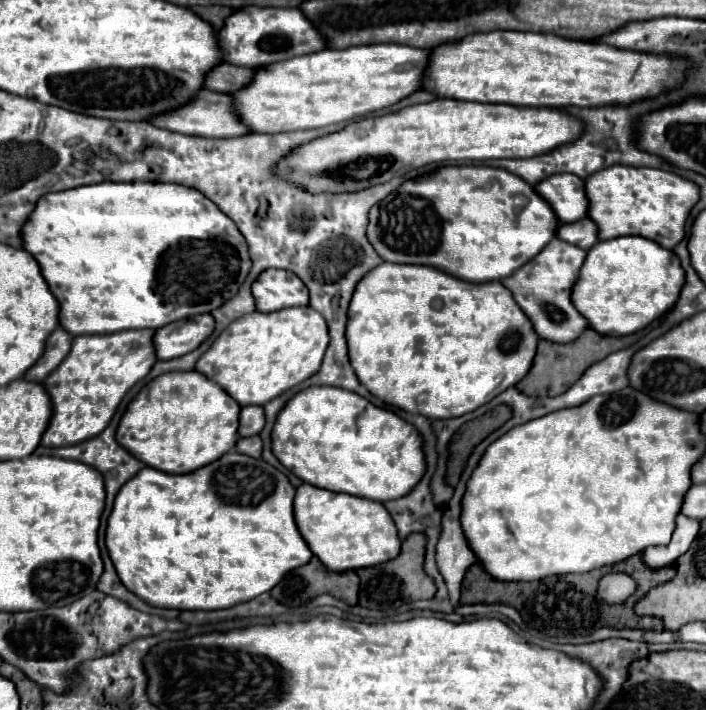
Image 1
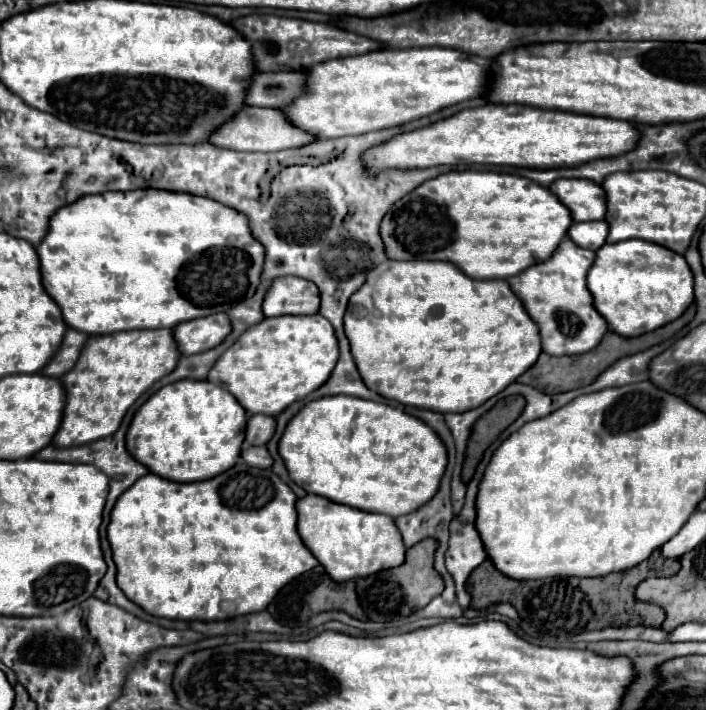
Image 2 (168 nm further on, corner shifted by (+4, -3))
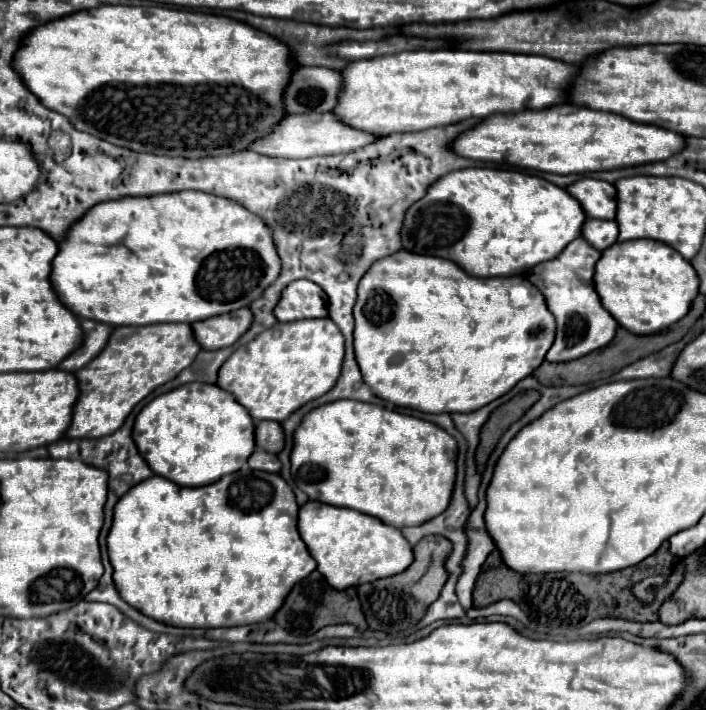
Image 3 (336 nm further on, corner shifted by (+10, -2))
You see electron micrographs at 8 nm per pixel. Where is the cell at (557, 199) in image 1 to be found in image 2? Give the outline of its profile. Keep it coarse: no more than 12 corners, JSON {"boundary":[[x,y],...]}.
{"boundary":[[558,179],[550,189],[574,221],[606,217],[606,193],[590,179]]}

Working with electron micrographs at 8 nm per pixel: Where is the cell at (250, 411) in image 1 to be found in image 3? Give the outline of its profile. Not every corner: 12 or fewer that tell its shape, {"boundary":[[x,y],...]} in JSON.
{"boundary":[[256,422],[256,448],[278,454],[282,426]]}

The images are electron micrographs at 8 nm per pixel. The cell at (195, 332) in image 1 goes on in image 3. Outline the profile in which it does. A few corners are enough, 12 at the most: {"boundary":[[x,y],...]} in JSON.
{"boundary":[[248,308],[192,324],[204,350],[232,346],[252,324]]}

